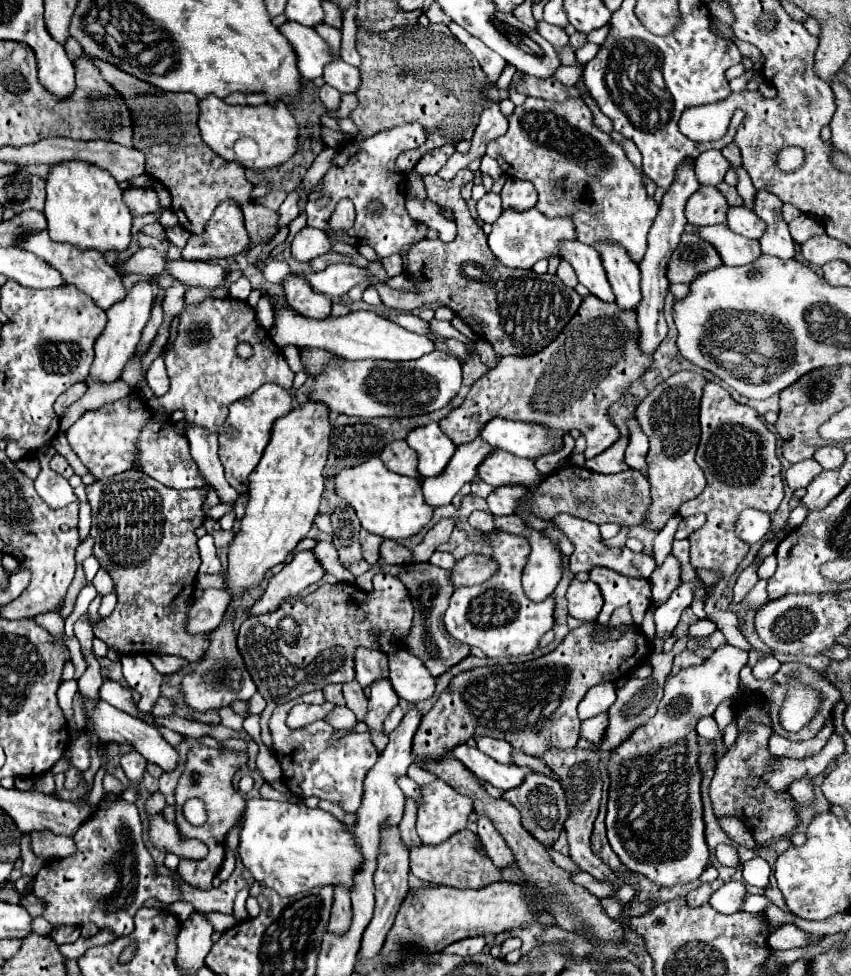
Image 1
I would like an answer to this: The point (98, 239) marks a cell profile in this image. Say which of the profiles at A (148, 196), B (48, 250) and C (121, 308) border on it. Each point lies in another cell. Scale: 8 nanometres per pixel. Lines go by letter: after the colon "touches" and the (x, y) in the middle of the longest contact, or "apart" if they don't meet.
A: touches (125, 203)
B: touches (71, 243)
C: apart

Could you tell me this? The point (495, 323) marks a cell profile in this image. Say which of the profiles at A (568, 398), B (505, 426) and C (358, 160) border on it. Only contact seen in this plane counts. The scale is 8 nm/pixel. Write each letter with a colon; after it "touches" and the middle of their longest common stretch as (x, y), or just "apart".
A: touches (551, 343)
B: apart
C: touches (419, 242)

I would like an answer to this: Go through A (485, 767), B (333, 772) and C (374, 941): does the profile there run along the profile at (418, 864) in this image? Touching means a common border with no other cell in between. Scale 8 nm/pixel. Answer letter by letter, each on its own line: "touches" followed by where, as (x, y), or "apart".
A: apart
B: apart
C: touches (408, 861)

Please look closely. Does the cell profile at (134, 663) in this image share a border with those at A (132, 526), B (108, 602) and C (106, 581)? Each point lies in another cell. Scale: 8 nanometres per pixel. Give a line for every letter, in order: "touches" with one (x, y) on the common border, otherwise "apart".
A: touches (136, 652)
B: apart
C: apart

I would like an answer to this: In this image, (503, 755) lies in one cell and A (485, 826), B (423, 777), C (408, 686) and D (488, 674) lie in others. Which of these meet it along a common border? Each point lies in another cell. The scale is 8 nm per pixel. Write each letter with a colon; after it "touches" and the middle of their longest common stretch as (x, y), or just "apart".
A: apart
B: apart
C: apart
D: touches (496, 739)

